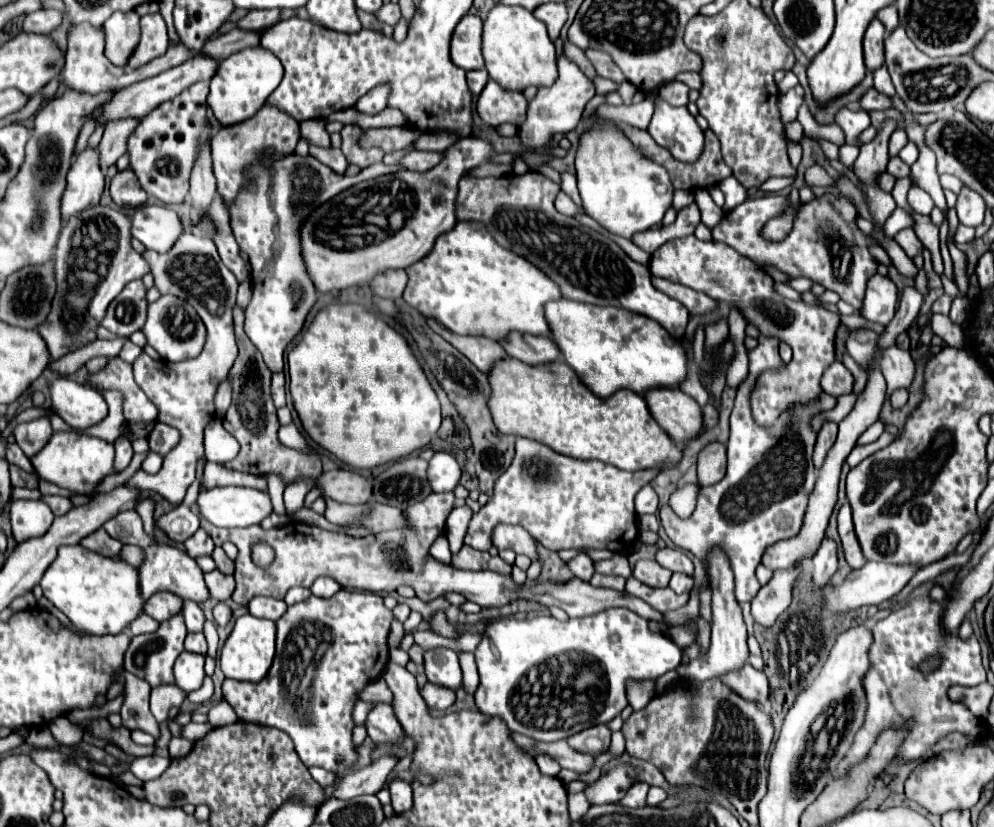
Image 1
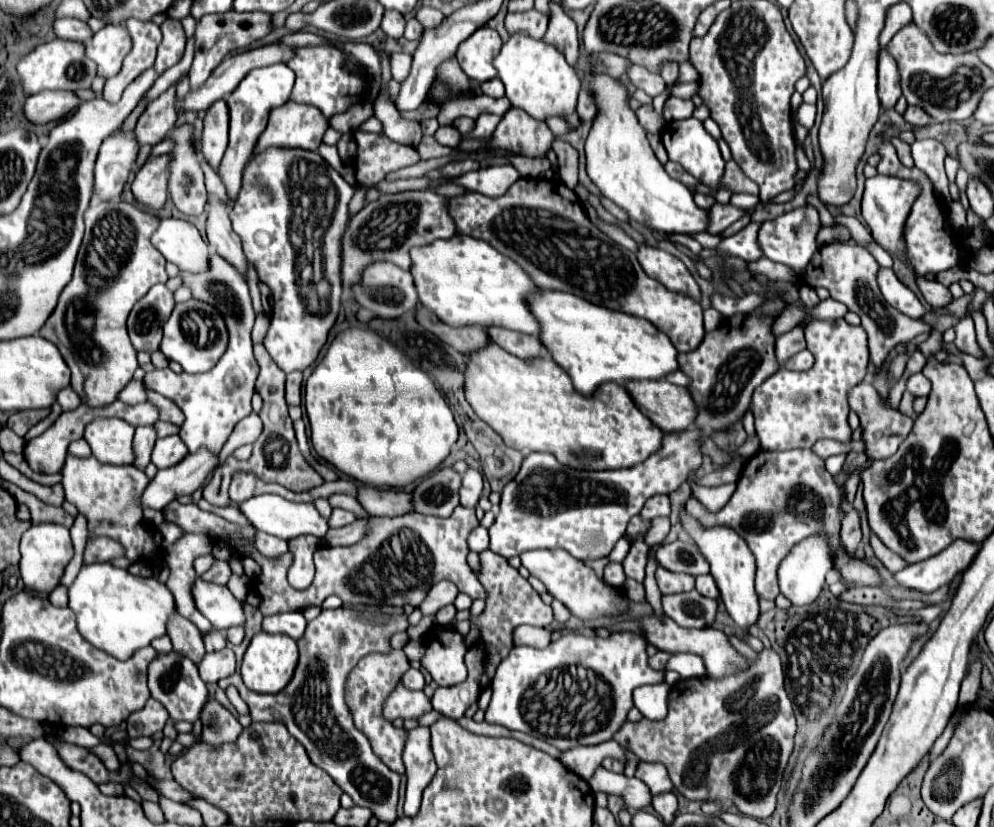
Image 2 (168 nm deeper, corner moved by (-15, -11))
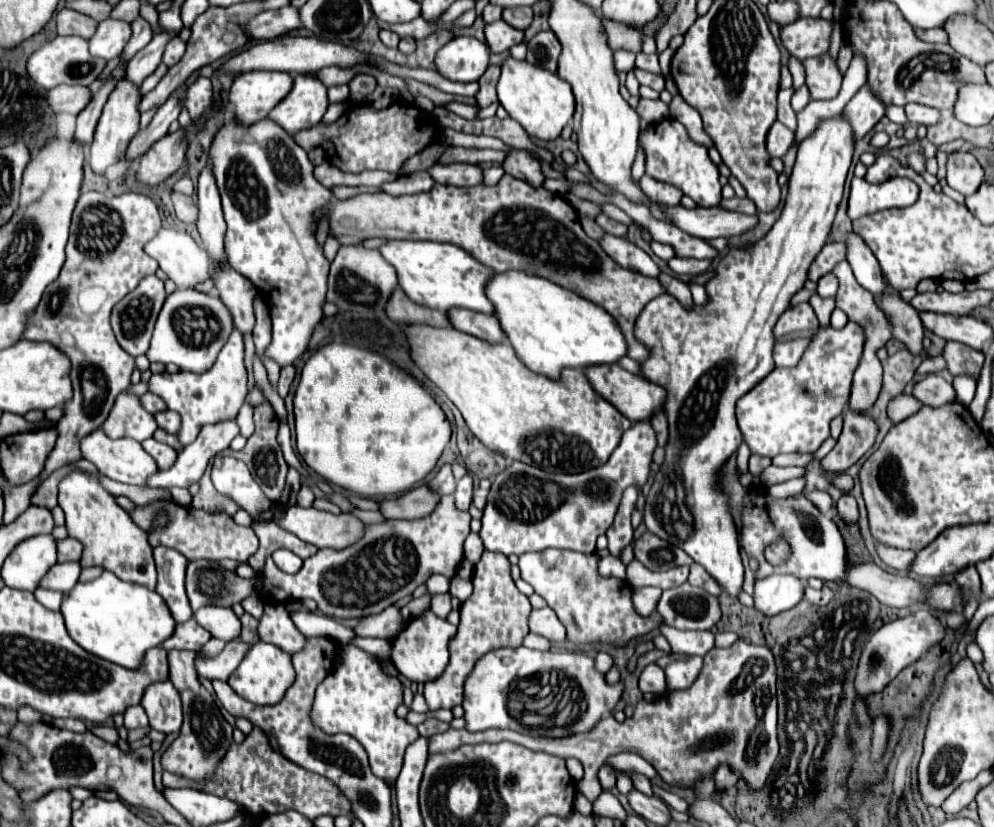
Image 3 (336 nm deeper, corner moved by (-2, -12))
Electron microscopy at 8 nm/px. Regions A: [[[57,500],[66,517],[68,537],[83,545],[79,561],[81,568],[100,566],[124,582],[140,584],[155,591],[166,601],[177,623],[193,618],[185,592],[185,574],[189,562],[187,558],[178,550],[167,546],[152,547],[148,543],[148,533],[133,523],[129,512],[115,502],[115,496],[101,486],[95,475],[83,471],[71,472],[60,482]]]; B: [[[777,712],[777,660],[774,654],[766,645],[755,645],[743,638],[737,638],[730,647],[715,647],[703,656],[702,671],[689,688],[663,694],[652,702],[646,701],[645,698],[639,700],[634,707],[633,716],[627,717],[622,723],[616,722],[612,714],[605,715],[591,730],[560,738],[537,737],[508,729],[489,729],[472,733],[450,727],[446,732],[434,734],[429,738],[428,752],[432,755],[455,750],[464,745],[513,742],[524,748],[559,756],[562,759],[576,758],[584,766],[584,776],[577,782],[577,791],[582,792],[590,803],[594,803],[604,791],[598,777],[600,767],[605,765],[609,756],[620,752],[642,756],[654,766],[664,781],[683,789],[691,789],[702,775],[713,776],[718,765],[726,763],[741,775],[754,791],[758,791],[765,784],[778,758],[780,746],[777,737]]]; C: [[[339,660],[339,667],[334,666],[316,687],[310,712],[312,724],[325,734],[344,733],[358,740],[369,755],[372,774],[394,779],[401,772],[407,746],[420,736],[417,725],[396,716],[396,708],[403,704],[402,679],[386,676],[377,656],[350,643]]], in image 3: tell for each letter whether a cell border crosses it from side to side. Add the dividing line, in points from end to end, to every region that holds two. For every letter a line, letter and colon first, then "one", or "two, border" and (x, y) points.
A: two, border (153, 547), (152, 556), (156, 568), (155, 590)
B: one
C: one

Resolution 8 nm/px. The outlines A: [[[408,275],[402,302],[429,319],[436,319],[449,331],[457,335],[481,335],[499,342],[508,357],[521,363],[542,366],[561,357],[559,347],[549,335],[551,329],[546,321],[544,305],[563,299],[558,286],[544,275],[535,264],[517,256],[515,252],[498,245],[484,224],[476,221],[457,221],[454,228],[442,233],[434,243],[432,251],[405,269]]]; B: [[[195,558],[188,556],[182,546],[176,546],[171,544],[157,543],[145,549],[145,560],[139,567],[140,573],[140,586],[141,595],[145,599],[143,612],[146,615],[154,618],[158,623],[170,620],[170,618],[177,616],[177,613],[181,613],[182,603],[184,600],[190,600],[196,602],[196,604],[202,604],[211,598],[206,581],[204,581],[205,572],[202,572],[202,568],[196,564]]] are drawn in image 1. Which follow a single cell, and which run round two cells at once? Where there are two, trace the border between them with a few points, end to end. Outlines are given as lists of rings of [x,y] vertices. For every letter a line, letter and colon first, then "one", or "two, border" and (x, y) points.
A: two, border (548, 337), (512, 330), (505, 337), (497, 341)
B: two, border (145, 601), (158, 591), (174, 593), (182, 601)

